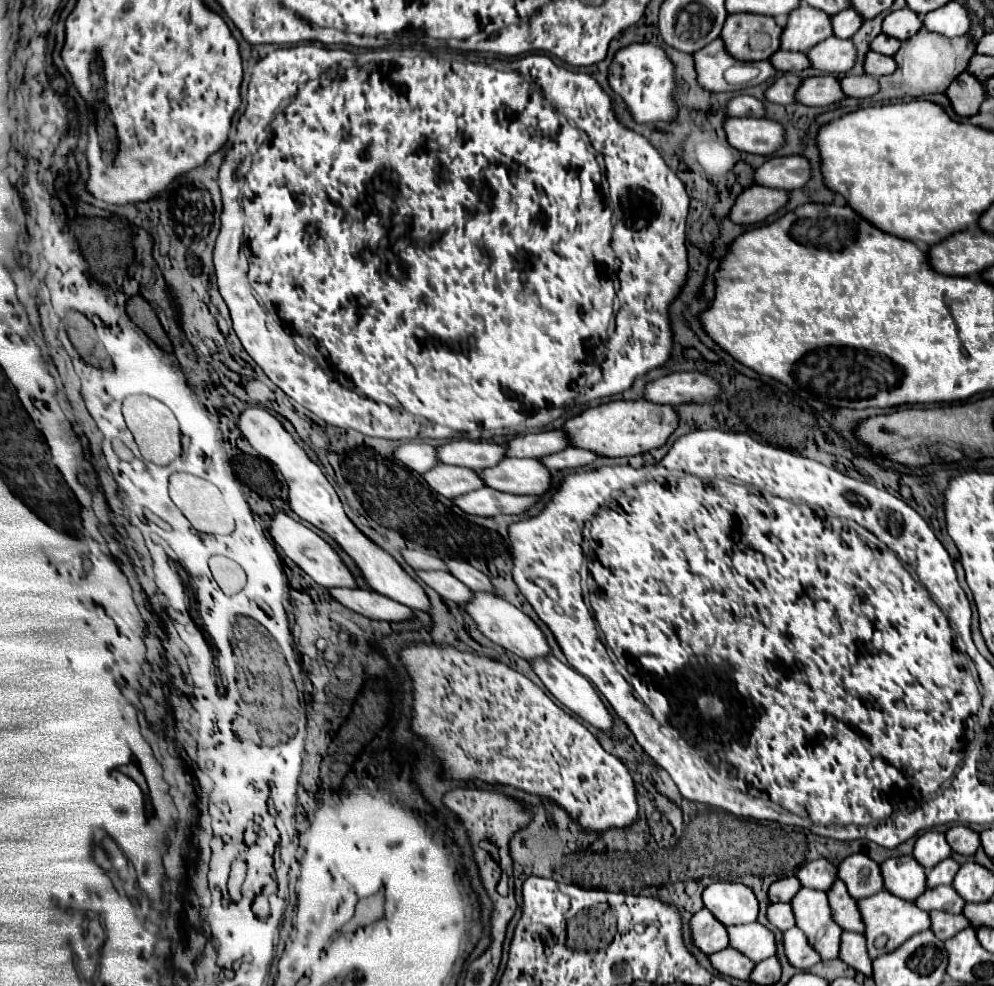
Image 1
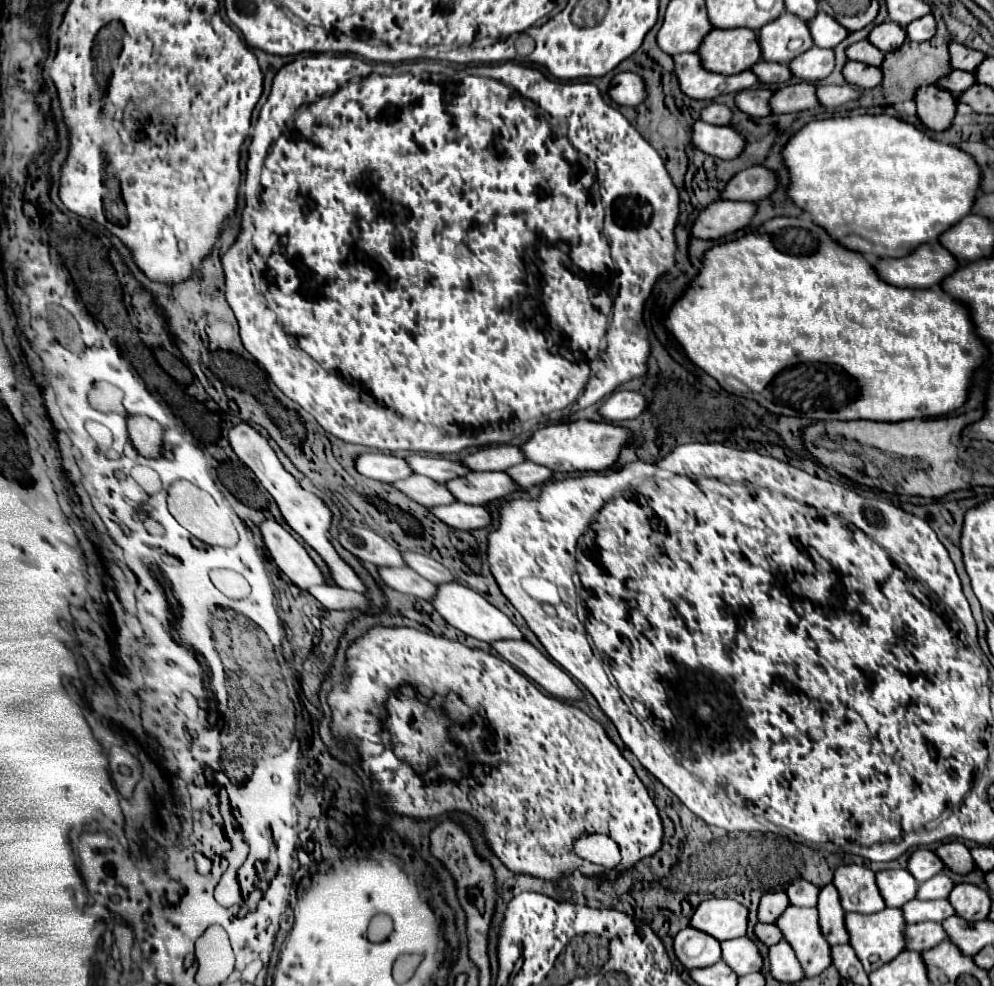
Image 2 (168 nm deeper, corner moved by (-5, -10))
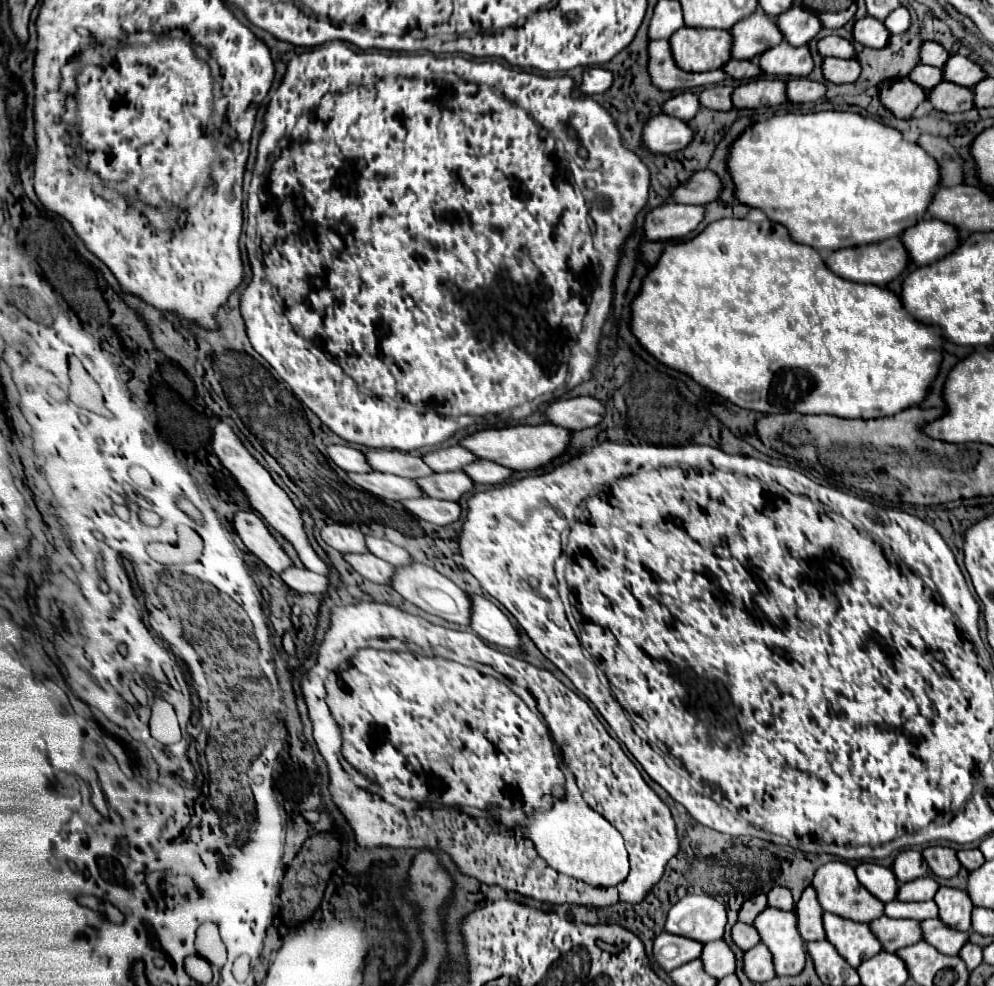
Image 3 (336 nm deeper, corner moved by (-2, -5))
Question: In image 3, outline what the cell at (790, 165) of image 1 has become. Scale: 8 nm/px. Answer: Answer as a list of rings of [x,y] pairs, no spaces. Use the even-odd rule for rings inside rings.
[[[701,170],[701,172],[695,172],[683,184],[679,184],[673,190],[671,200],[677,204],[701,204],[703,206],[703,204],[715,200],[719,190],[721,190],[719,178],[709,170]]]

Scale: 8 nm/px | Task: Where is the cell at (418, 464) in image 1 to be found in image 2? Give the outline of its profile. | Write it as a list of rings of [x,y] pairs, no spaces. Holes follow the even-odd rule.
[[[364,453],[356,459],[356,469],[370,479],[388,481],[388,483],[412,475],[410,465],[406,465],[406,459],[394,457],[392,453]]]

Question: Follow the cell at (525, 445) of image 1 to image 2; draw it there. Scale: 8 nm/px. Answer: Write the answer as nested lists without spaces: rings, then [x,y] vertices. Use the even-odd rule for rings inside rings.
[[[496,445],[496,447],[478,449],[476,453],[468,455],[462,463],[468,465],[472,471],[506,471],[524,461],[526,461],[526,457],[520,447]]]

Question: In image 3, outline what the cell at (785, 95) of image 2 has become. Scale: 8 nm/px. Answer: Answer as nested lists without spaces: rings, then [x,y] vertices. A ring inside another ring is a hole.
[[[755,78],[747,84],[737,86],[731,94],[731,100],[735,108],[761,108],[761,106],[783,104],[787,100],[785,82]]]

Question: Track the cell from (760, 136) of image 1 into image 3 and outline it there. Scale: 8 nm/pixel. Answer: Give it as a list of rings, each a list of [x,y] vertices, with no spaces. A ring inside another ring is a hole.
[[[659,114],[647,120],[643,128],[643,148],[653,154],[671,154],[685,148],[693,138],[691,128],[677,118]]]

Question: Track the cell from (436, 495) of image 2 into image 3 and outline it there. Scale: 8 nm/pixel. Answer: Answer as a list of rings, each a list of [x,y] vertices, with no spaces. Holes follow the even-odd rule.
[[[351,472],[349,478],[359,488],[375,494],[381,500],[405,500],[405,498],[423,496],[413,480],[407,480],[401,476],[389,476],[383,472],[365,472],[365,474]]]

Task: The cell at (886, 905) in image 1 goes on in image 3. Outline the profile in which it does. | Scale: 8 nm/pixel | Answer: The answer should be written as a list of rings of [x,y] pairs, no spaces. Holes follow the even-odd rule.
[[[823,914],[825,938],[839,950],[839,954],[857,968],[863,960],[881,952],[881,942],[871,934],[869,924],[857,924],[835,914]]]

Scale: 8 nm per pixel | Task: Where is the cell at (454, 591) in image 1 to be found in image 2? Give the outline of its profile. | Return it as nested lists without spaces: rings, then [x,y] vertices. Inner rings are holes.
[[[380,567],[380,581],[384,581],[388,587],[408,593],[414,597],[428,599],[434,597],[434,589],[438,589],[434,583],[418,577],[412,569],[398,569],[398,567]]]

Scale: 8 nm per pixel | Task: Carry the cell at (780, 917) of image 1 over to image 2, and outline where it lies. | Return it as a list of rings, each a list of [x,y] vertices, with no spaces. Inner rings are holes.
[[[758,923],[756,929],[754,929],[754,933],[756,933],[758,939],[764,941],[768,947],[774,945],[774,943],[778,943],[778,941],[782,941],[782,933],[780,933],[778,925],[774,925],[774,923]]]

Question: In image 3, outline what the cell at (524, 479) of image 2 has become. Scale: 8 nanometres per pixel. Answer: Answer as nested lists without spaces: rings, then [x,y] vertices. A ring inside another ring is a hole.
[[[475,460],[471,466],[461,468],[461,472],[465,472],[475,484],[501,484],[513,474],[513,470],[491,460]]]

